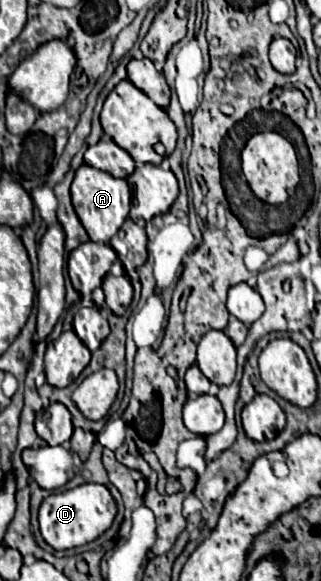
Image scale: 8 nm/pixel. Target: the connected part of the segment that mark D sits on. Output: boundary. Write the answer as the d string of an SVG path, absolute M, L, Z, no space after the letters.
M80 484L72 490L50 494L40 506L38 522L44 540L54 550L68 550L92 542L100 534L104 534L112 526L116 512L118 512L116 502L104 484Z

